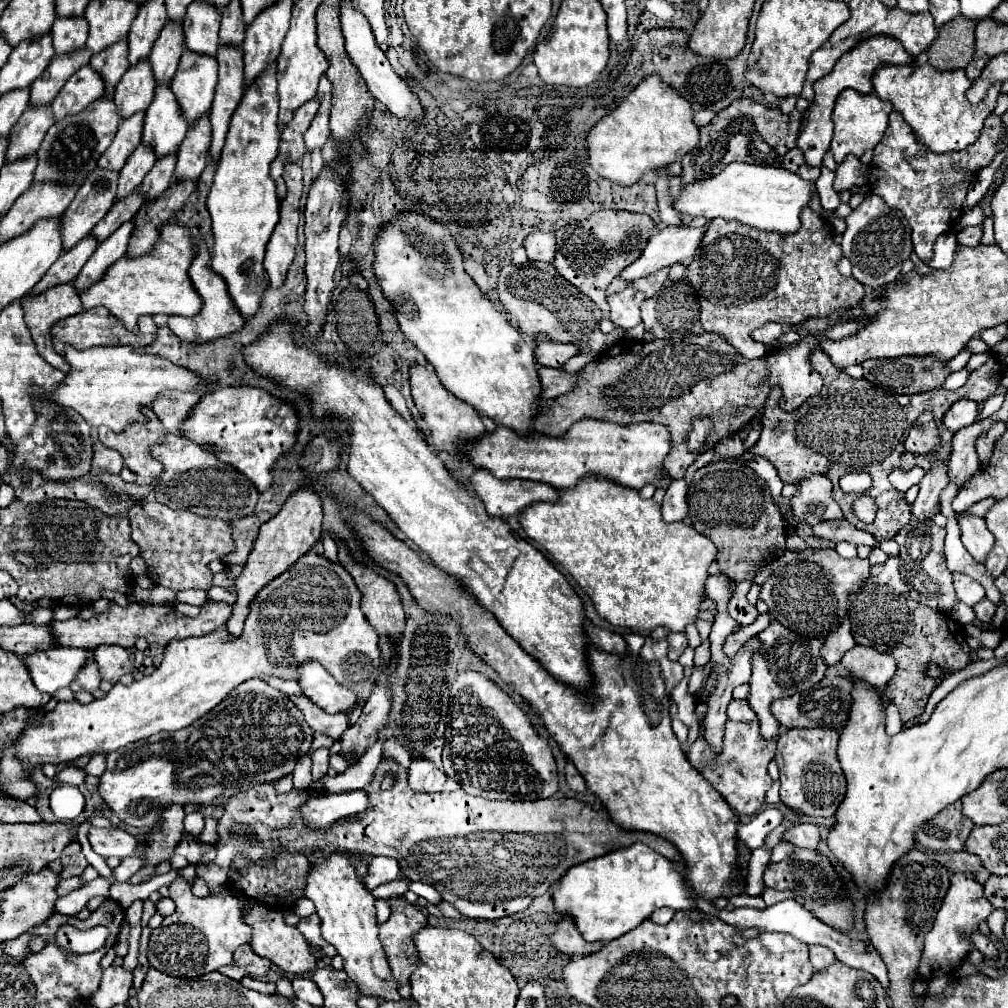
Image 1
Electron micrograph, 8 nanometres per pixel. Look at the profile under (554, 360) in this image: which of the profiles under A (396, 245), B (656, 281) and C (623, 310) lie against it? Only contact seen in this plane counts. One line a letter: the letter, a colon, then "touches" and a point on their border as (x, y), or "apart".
A: touches (534, 358)
B: apart
C: apart

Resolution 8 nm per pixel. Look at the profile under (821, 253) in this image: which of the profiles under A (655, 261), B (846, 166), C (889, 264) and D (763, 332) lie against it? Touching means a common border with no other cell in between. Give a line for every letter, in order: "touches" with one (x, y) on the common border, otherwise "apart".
A: touches (699, 247)
B: apart
C: touches (859, 283)
D: touches (760, 326)

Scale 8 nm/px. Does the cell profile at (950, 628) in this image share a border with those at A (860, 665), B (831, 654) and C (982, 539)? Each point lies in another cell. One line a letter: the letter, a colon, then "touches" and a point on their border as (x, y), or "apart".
A: touches (885, 652)
B: touches (850, 629)
C: apart

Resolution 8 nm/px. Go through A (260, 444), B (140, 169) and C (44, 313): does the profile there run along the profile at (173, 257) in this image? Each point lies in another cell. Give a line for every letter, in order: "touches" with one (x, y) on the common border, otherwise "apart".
A: apart
B: apart
C: touches (80, 300)

